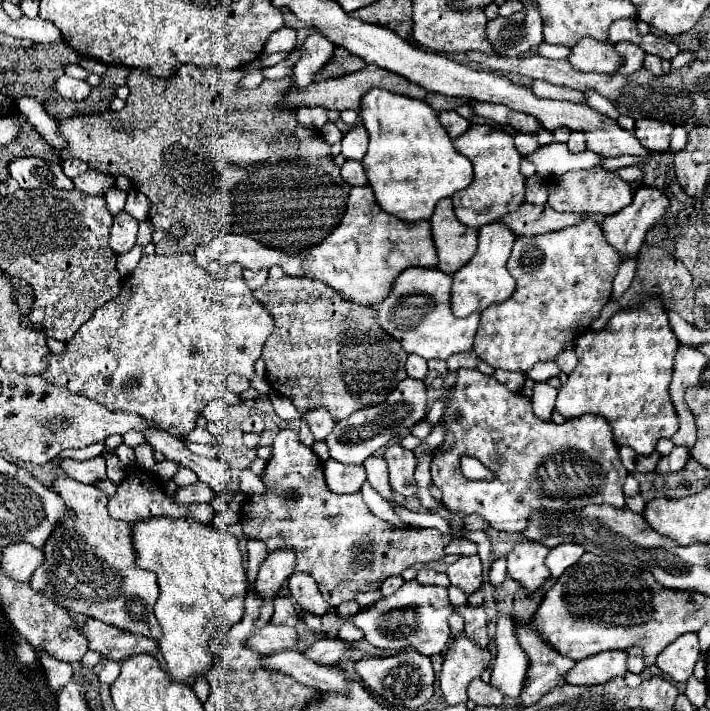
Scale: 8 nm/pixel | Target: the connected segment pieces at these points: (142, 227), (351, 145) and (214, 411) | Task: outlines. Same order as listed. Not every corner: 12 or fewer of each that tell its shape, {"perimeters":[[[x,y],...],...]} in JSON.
{"perimeters":[[[145,220],[139,223],[136,244],[151,242],[154,226]],[[353,126],[341,140],[341,152],[349,160],[363,160],[367,130]],[[213,400],[203,410],[209,422],[219,422],[227,416],[227,404]]]}

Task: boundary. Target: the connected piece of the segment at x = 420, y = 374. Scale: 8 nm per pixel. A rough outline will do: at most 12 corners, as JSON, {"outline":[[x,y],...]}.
{"outline":[[411,354],[405,370],[409,378],[427,376],[427,360]]}

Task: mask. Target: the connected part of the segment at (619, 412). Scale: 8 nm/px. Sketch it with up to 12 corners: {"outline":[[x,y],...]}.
{"outline":[[655,298],[575,340],[555,410],[651,456],[677,432],[679,340]]}

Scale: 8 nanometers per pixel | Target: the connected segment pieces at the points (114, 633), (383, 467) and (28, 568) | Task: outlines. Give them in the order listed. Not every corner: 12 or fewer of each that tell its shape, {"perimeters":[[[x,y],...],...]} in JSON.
{"perimeters":[[[87,618],[79,626],[91,650],[123,662],[147,652],[159,654],[155,640],[127,634]],[[371,456],[363,466],[367,482],[387,502],[395,504],[383,456]],[[27,542],[3,550],[1,570],[27,584],[43,552]]]}

